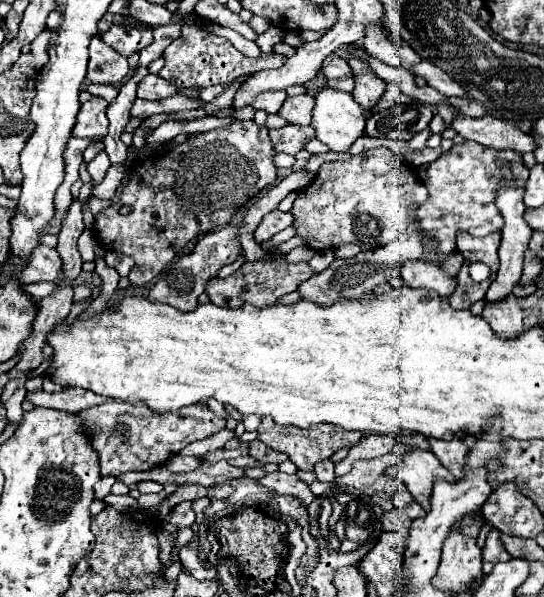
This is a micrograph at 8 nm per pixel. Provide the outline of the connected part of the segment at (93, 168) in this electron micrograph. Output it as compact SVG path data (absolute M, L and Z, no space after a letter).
M101 151L88 165L87 170L92 176L92 183L94 189L98 183L101 183L103 177L106 174L106 171L111 166L111 162L109 160L108 155L105 151Z

